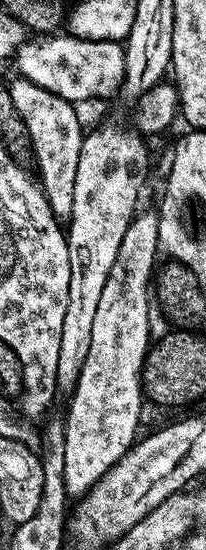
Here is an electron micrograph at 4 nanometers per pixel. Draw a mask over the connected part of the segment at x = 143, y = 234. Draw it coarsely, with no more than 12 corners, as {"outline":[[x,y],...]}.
{"outline":[[154,210],[109,269],[65,414],[82,497],[136,442],[152,342]]}

